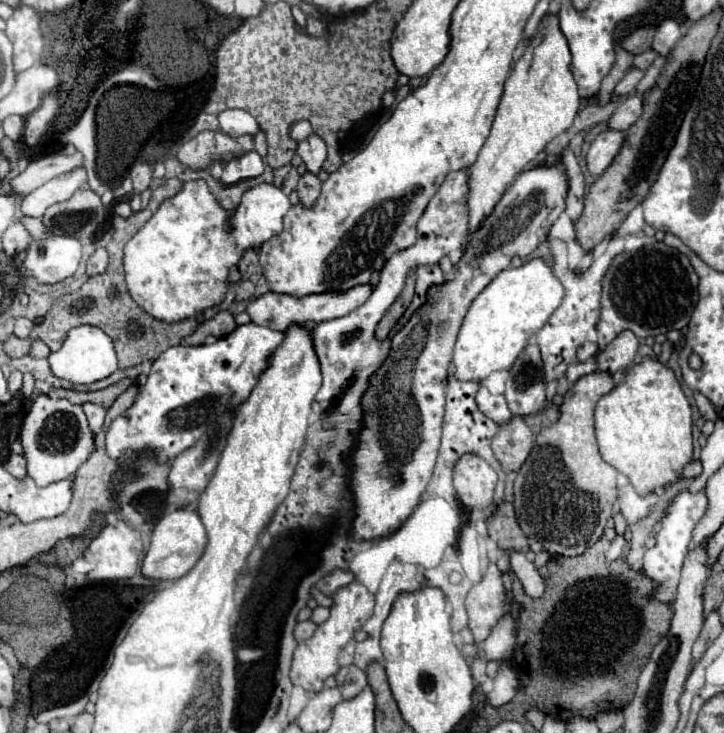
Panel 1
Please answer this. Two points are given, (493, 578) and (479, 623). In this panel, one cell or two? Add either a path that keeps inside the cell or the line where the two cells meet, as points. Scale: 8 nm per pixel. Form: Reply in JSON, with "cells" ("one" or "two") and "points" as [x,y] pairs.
{"cells":"one","points":[[475,601]]}

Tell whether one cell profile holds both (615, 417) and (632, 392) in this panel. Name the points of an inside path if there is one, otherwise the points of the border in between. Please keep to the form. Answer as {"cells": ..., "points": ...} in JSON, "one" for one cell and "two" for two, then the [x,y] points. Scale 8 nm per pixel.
{"cells":"one","points":[[617,408]]}

